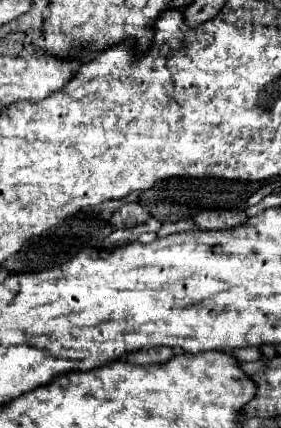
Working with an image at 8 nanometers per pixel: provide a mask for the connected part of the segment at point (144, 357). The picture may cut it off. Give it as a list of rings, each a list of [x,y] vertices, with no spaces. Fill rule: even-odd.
[[[159,346],[159,348],[149,348],[149,350],[135,350],[131,354],[125,354],[123,360],[133,362],[133,364],[155,364],[155,362],[165,362],[175,354],[173,348]]]

